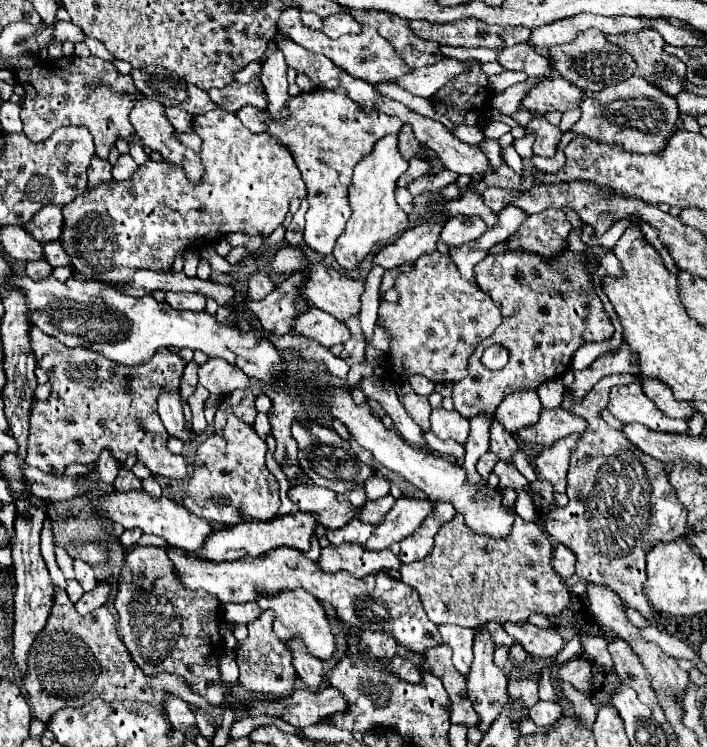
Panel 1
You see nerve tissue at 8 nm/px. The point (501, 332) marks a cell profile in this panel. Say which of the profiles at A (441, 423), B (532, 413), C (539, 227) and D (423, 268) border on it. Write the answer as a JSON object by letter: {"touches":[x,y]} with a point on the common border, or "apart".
{"A":{"touches":[461,414]},"B":{"touches":[512,393]},"C":{"touches":[544,255]},"D":{"touches":[490,335]}}

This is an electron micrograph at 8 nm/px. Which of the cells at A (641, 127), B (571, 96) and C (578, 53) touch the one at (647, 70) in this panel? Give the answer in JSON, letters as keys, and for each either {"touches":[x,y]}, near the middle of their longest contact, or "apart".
{"A":{"touches":[654,86]},"B":"apart","C":{"touches":[625,51]}}

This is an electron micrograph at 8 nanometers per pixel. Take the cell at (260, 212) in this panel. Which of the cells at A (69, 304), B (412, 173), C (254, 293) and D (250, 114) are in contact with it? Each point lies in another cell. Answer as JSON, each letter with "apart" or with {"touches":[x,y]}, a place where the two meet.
{"A":{"touches":[98,281]},"B":"apart","C":"apart","D":{"touches":[247,127]}}

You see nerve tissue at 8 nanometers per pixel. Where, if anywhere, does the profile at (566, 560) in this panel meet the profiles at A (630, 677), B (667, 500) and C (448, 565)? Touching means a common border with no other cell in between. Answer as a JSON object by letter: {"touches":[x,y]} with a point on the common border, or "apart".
{"A":"apart","B":{"touches":[571,551]},"C":{"touches":[552,567]}}

